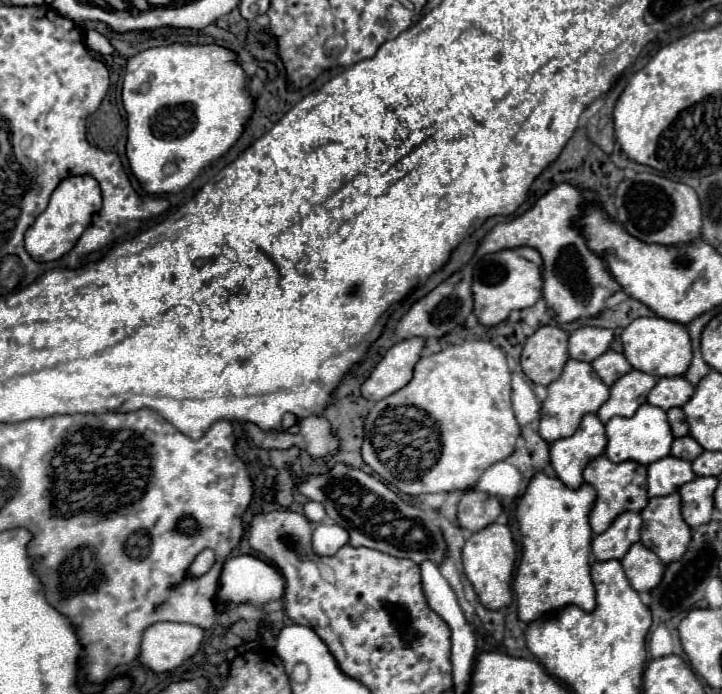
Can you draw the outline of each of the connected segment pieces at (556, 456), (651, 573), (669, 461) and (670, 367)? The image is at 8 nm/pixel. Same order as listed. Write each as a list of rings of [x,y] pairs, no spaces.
[[[587,413],[579,425],[579,429],[571,437],[557,439],[551,443],[551,465],[557,477],[571,489],[577,489],[583,483],[583,465],[589,459],[605,453],[607,437],[605,425],[599,421],[595,413]]]
[[[633,543],[627,555],[621,559],[621,565],[635,591],[651,591],[661,581],[665,563],[653,555],[645,545]]]
[[[667,455],[647,467],[647,493],[649,497],[669,495],[679,491],[681,485],[693,481],[695,477],[697,475],[693,475],[689,461]]]
[[[657,315],[639,317],[631,321],[621,333],[621,345],[623,345],[623,355],[627,357],[631,367],[653,377],[683,375],[691,361],[691,341],[685,325]]]

